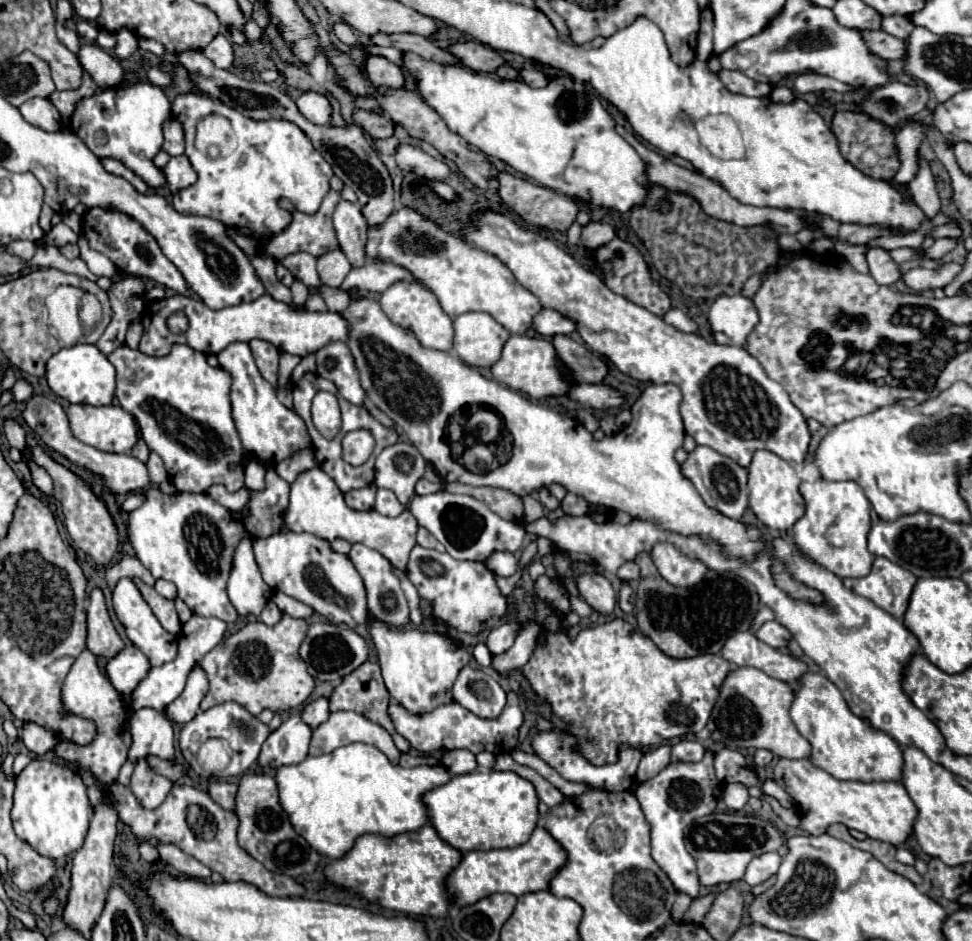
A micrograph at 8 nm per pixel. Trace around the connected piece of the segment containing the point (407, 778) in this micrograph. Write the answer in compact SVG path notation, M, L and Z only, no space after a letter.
M347 744L331 754L323 756L307 756L301 764L281 766L275 774L279 786L279 798L283 810L289 814L293 828L301 834L319 854L339 860L343 858L355 844L355 840L363 834L379 834L383 838L393 838L403 832L417 832L421 826L429 822L429 810L423 802L423 794L443 786L451 780L451 774L445 766L415 766L401 768L393 766L381 750L369 744Z

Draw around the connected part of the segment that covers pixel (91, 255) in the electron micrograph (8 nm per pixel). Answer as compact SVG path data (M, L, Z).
M79 236L79 250L81 250L81 258L87 262L89 270L95 276L107 276L107 278L115 278L119 274L117 266L113 266L113 262L109 258L105 258L103 254L95 252L89 248L89 244L85 242L85 236Z

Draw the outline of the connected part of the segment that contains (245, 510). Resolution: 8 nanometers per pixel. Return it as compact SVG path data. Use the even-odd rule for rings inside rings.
M267 468L265 488L251 490L249 502L239 512L227 510L209 494L163 494L157 488L145 490L147 502L129 512L129 542L135 556L155 578L165 578L177 586L177 596L193 614L235 622L237 610L227 598L227 578L231 574L235 548L243 538L267 538L285 526L283 516L289 502L289 488L273 468Z

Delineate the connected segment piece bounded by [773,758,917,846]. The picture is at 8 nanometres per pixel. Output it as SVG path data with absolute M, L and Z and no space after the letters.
M787 758L777 762L773 774L775 782L799 804L799 828L807 834L825 834L829 824L841 822L847 828L865 832L869 838L897 846L903 844L913 832L917 806L901 782L843 782L829 776L825 770L815 768L809 760Z

